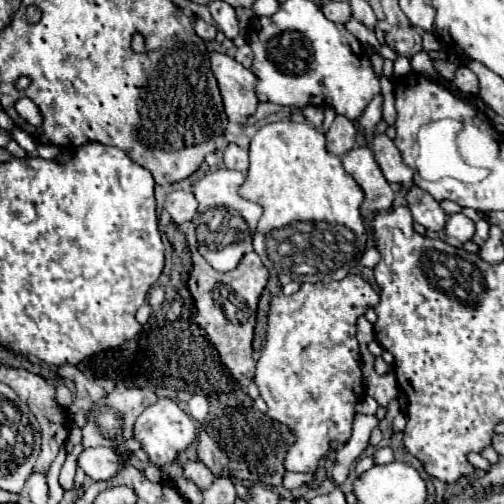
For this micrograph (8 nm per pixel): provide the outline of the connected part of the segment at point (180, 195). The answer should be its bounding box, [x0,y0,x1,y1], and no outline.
[165,190,197,224]

